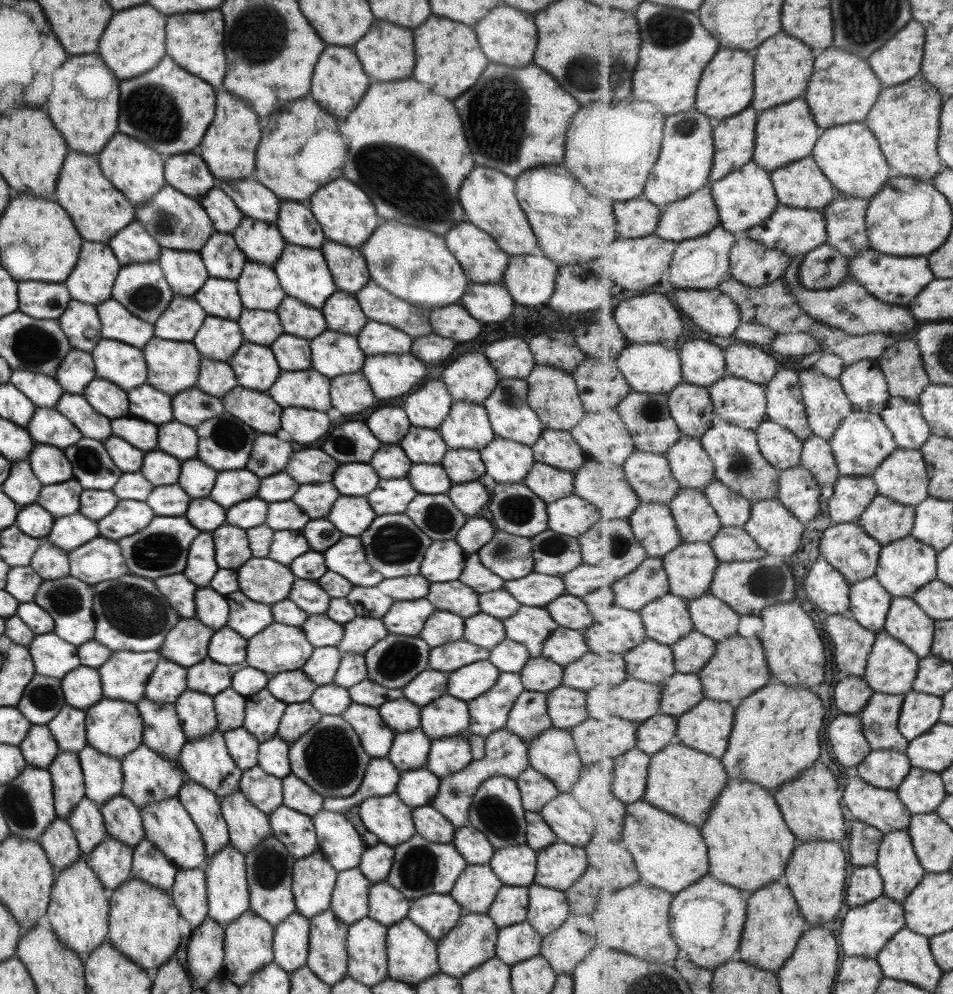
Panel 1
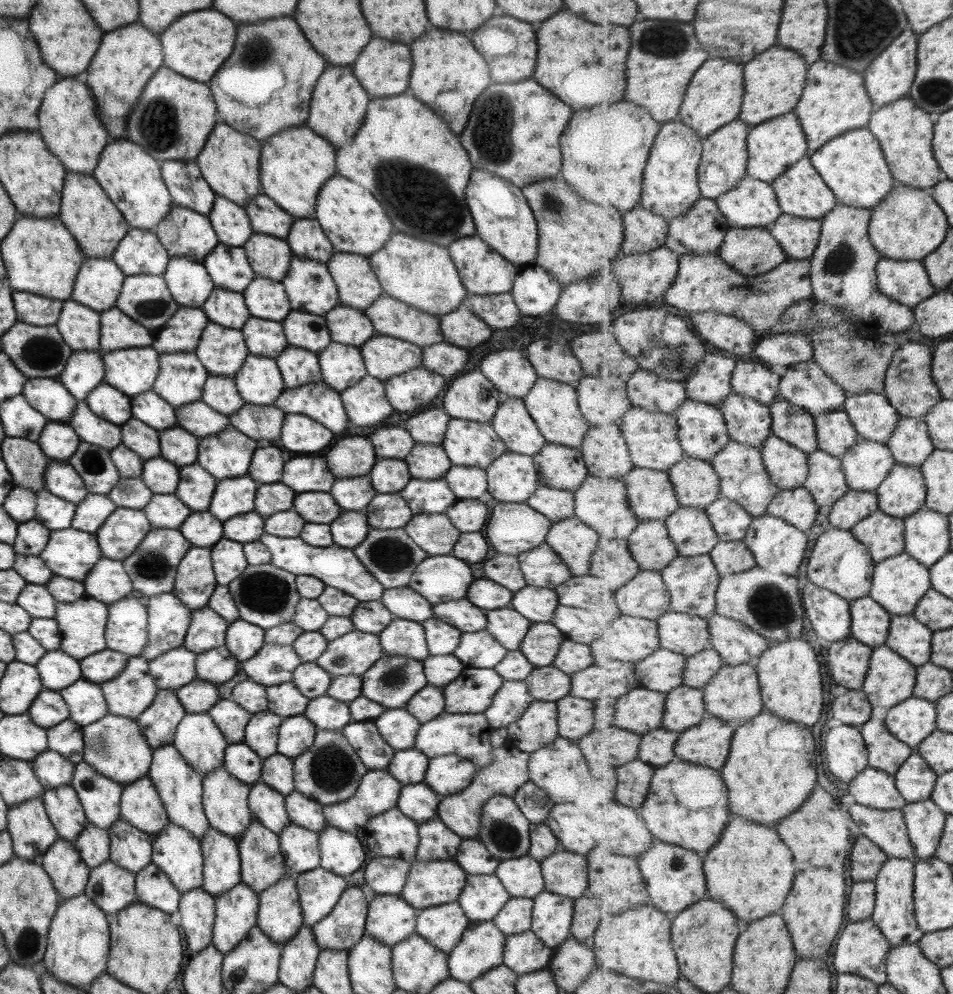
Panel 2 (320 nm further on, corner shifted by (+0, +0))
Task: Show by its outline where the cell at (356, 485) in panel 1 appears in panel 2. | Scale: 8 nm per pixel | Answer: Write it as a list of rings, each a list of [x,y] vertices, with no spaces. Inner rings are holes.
[[[354,476],[334,479],[328,493],[341,510],[363,512],[377,492],[367,476]]]

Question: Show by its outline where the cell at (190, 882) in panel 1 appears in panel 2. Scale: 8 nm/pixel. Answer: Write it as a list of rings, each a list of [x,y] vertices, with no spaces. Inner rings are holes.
[[[201,887],[188,890],[180,895],[178,911],[183,937],[192,954],[203,950],[212,939],[215,914],[215,898]]]

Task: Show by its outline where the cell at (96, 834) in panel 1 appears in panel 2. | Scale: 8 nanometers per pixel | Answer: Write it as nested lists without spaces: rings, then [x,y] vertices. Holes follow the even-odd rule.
[[[86,823],[86,827],[72,843],[80,859],[90,869],[108,860],[110,840],[105,830]]]

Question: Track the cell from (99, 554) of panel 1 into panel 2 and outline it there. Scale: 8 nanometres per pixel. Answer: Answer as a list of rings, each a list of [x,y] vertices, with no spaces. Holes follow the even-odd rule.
[[[101,558],[93,564],[83,581],[84,594],[99,603],[109,605],[121,600],[124,596],[134,594],[121,561]]]

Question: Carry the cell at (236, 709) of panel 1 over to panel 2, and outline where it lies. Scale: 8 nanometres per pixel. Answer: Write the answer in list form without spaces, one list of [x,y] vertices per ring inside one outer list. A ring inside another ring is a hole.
[[[219,699],[207,712],[227,744],[243,742],[244,730],[251,718],[246,710],[228,699]]]

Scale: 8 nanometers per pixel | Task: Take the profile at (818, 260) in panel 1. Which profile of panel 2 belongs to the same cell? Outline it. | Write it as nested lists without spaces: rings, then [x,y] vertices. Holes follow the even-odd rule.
[[[717,253],[681,256],[678,278],[666,292],[662,305],[671,305],[692,314],[715,311],[734,314],[747,321],[759,337],[779,324],[784,312],[796,302],[814,296],[811,278],[811,258],[787,260],[772,271],[750,278],[727,264]]]

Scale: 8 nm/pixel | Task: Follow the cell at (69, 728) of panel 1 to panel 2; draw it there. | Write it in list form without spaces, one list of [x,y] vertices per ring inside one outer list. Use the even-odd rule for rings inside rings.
[[[68,718],[46,728],[47,749],[66,758],[71,764],[82,761],[82,730]]]

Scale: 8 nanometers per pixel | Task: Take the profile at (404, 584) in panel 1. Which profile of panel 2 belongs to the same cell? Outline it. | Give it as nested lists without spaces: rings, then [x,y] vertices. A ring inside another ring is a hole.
[[[409,586],[384,589],[379,602],[394,619],[421,623],[432,616],[432,605]]]

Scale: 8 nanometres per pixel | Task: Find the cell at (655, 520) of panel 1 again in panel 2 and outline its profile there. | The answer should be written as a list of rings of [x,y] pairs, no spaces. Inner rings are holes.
[[[643,520],[628,542],[641,570],[662,572],[680,556],[663,520]]]

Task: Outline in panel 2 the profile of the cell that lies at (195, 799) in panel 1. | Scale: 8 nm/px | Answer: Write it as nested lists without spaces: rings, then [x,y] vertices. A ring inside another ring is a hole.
[[[208,827],[200,841],[203,892],[214,898],[240,882],[240,858],[237,843],[214,828]]]

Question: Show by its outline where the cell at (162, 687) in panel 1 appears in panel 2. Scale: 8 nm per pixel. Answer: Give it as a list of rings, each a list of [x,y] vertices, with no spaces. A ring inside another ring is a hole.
[[[161,689],[153,702],[134,721],[137,723],[147,746],[155,750],[173,740],[179,721],[186,715],[174,690]]]

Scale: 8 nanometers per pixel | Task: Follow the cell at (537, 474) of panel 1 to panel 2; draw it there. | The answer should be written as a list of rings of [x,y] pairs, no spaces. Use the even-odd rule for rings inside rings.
[[[540,485],[525,504],[543,515],[550,523],[574,516],[574,496],[567,490]]]

